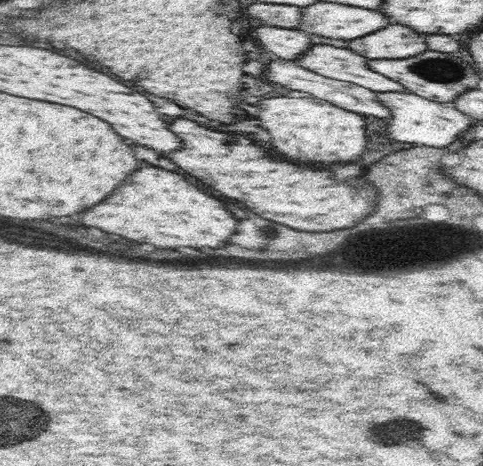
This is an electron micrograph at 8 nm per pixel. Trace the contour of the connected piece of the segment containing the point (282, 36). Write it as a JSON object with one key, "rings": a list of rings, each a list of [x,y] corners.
{"rings":[[[257,27],[253,33],[267,51],[286,60],[296,61],[297,57],[305,53],[305,49],[311,45],[309,37],[295,29]]]}

